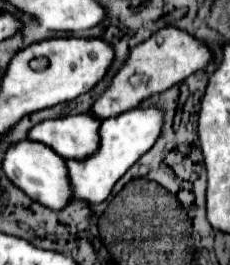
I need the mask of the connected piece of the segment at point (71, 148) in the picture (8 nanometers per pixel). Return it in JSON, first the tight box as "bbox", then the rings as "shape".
{"bbox":[31,113,101,159],"shape":[[[91,113],[47,119],[31,127],[31,141],[49,145],[63,159],[83,159],[99,149],[101,121]]]}

